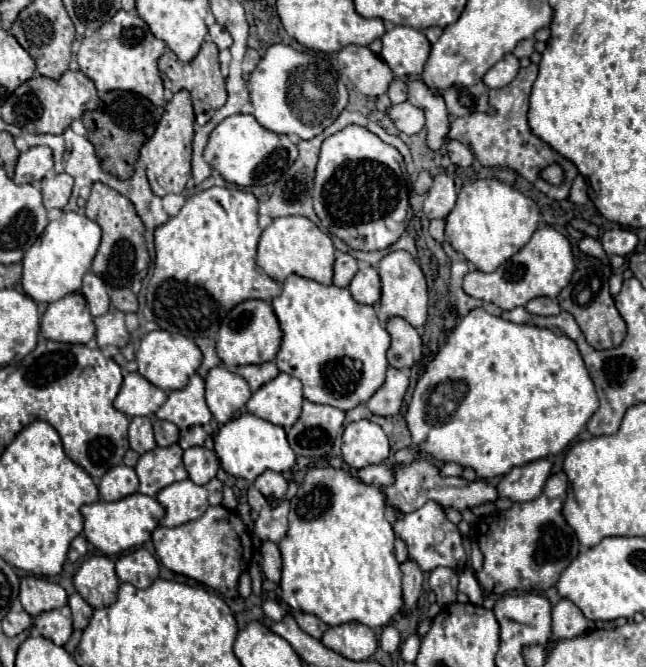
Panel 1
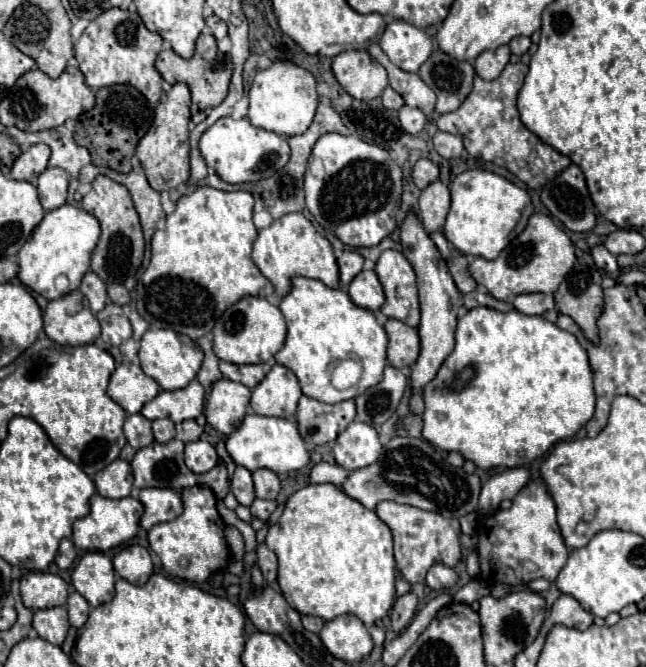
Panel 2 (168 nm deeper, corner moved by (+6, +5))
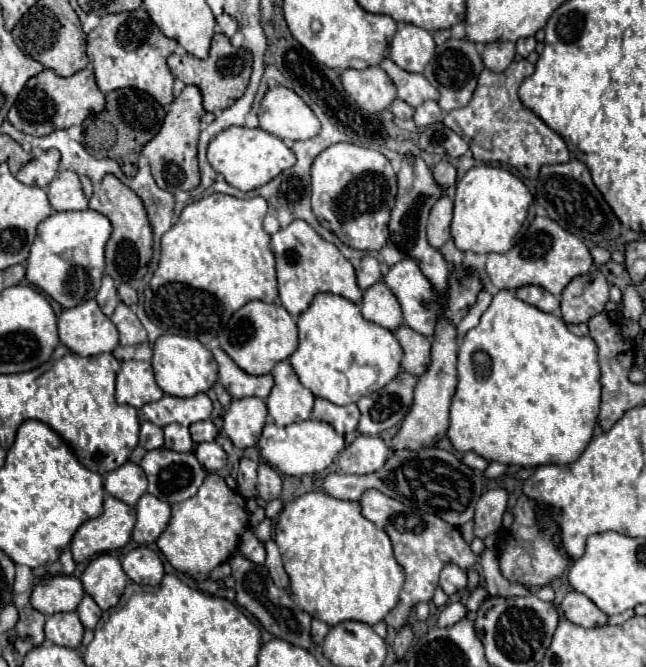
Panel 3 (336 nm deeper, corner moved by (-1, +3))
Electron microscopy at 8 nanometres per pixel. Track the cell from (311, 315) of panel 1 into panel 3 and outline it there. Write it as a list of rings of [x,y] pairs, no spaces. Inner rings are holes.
[[[333,293],[315,295],[311,307],[305,313],[301,313],[297,325],[299,325],[299,347],[291,355],[289,361],[291,361],[291,367],[295,369],[301,385],[305,385],[315,397],[327,399],[335,405],[349,405],[349,403],[357,402],[363,396],[379,391],[393,377],[397,377],[397,373],[401,371],[403,349],[401,349],[399,341],[393,337],[393,333],[389,329],[383,329],[383,327],[371,323],[371,321],[365,321],[365,317],[361,315],[361,309],[345,297],[339,297],[339,295],[333,295]],[[351,359],[353,359],[352,365],[346,371],[347,391],[347,379],[345,379],[343,371],[339,371],[339,367],[341,367],[341,363],[349,365]]]

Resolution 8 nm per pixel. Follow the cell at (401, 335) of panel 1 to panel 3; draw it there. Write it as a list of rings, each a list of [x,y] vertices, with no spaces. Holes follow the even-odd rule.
[[[401,325],[395,333],[395,339],[401,343],[403,347],[403,361],[401,361],[401,367],[407,371],[407,373],[413,373],[415,377],[421,377],[429,363],[431,363],[431,339],[409,329],[407,325]]]

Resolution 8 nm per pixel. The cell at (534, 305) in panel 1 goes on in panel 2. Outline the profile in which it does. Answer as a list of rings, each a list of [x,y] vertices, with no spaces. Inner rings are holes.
[[[528,293],[518,295],[512,305],[526,315],[542,315],[544,311],[554,309],[554,295],[552,293]]]

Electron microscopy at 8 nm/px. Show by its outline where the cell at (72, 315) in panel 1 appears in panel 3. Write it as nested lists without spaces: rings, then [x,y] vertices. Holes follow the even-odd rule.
[[[95,299],[61,313],[59,339],[81,357],[113,353],[119,347],[119,331],[111,319],[103,315]]]

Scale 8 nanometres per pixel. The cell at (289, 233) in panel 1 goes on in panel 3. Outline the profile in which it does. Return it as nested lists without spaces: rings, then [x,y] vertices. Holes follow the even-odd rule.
[[[293,221],[289,227],[277,231],[271,237],[271,249],[277,263],[279,299],[293,319],[297,319],[311,305],[317,293],[335,293],[361,305],[363,291],[357,285],[353,265],[339,253],[333,243],[321,239],[317,231],[305,221]]]

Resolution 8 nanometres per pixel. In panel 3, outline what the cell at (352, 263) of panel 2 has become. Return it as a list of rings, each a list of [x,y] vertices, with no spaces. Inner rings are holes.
[[[363,257],[361,259],[361,267],[357,271],[357,283],[359,283],[359,289],[365,291],[369,287],[373,287],[375,283],[381,283],[383,281],[383,273],[381,273],[381,263],[375,259],[375,257]]]

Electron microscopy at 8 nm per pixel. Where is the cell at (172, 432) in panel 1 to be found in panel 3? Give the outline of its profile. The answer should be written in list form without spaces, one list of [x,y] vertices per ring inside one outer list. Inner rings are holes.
[[[173,423],[173,425],[167,425],[163,431],[165,431],[165,447],[167,449],[173,449],[179,453],[193,449],[193,441],[191,441],[187,427]]]

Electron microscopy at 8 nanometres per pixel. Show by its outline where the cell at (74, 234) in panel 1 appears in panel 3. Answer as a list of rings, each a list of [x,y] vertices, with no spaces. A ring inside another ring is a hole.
[[[85,209],[49,215],[37,225],[37,237],[27,259],[27,281],[65,309],[95,299],[105,273],[105,243],[109,235],[111,223],[99,211]]]

